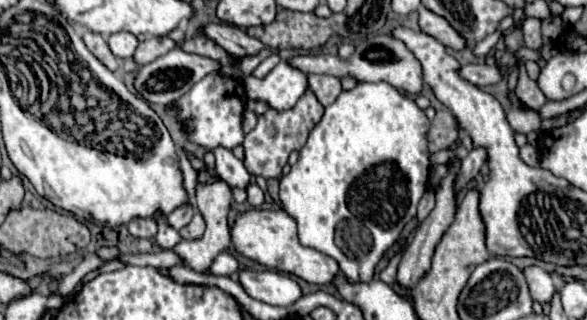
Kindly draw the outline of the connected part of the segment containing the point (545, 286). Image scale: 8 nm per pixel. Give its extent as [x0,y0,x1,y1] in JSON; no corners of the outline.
[524,266,556,304]

